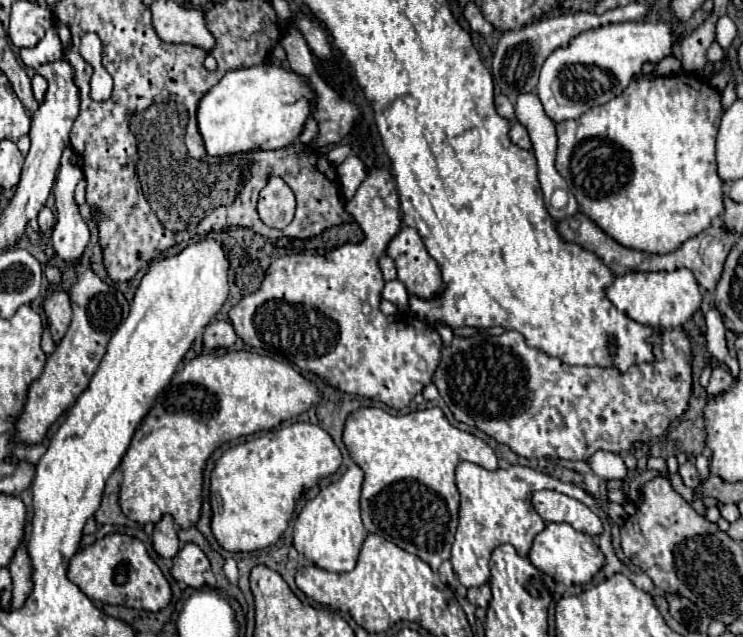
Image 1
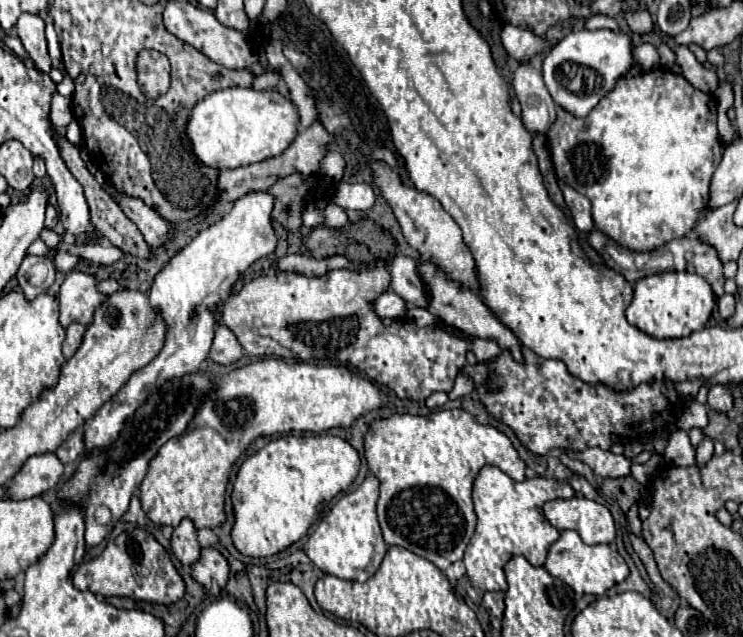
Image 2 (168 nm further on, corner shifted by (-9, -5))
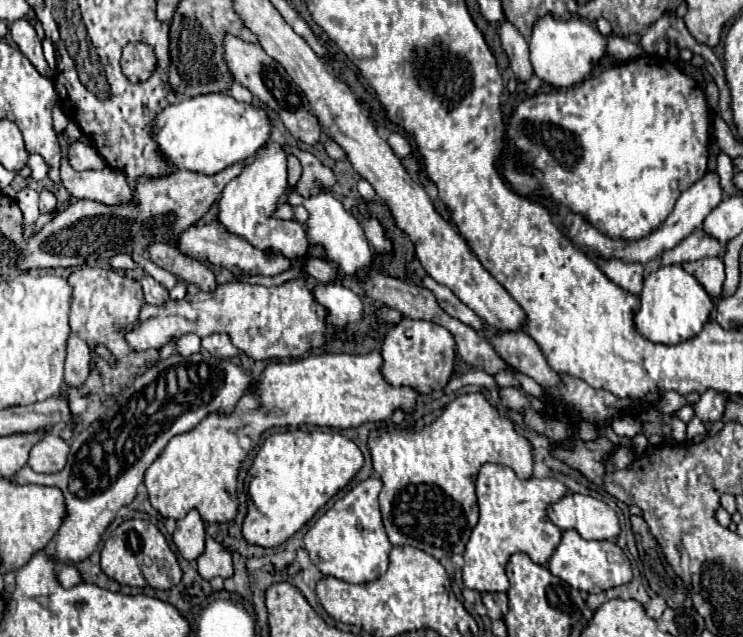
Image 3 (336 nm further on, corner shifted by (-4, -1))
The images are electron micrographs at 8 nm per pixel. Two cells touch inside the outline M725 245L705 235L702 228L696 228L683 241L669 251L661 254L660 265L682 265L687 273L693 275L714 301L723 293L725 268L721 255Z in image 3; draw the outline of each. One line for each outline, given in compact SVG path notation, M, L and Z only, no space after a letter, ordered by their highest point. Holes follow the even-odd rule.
M696 228L674 248L662 252L660 265L682 265L706 257L721 257L724 250L725 245L716 242L710 235L705 235L702 228Z
M706 257L682 264L687 273L693 275L714 301L723 293L725 280L724 263L720 257Z

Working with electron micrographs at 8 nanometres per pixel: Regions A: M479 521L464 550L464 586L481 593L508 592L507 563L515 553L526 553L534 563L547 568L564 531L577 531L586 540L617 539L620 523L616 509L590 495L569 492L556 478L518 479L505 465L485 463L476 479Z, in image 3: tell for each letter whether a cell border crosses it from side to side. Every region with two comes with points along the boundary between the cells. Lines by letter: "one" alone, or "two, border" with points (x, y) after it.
A: two, border (568, 491), (546, 509), (547, 517), (562, 532)

